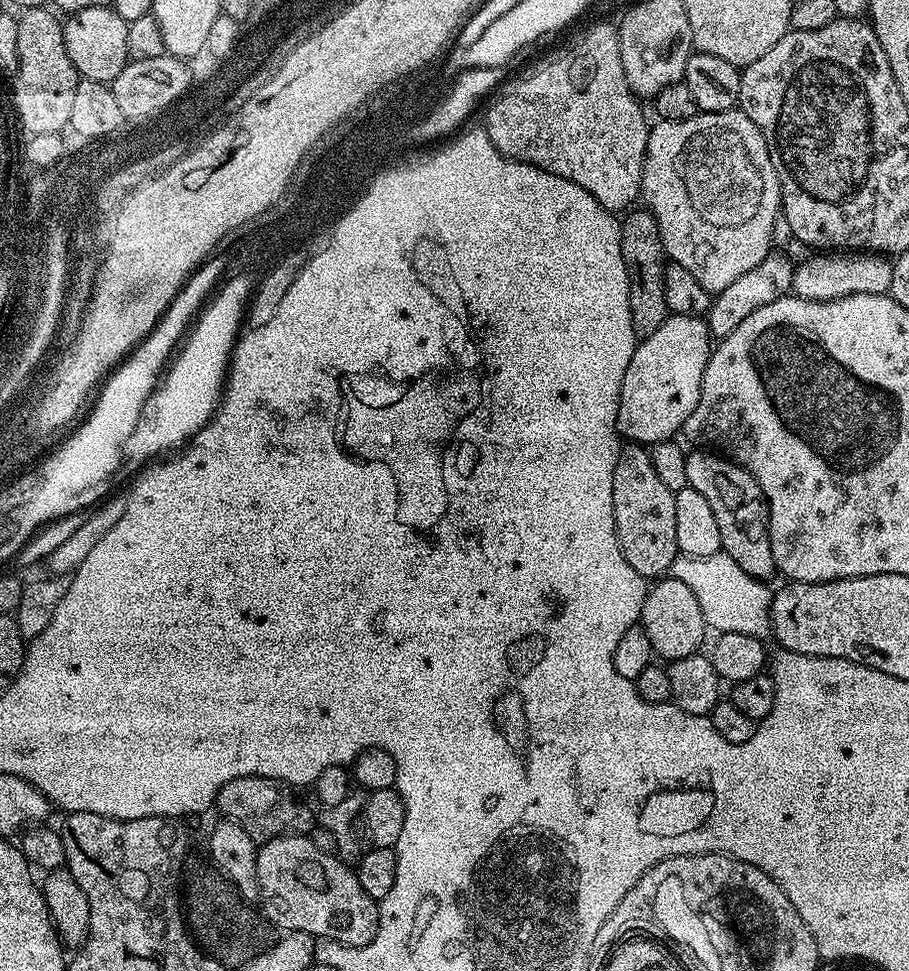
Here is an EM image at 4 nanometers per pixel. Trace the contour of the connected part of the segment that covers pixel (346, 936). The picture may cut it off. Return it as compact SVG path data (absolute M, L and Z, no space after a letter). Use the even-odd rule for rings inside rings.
M285 834L257 847L258 904L263 915L269 924L285 933L305 932L313 938L333 940L346 948L366 946L378 930L377 901L362 890L362 882L358 882L351 867L331 851L323 852L308 838L304 834Z

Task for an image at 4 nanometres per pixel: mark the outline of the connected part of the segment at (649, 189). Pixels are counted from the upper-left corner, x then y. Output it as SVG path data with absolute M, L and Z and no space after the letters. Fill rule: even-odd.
M739 110L700 112L694 118L686 118L682 122L657 119L648 130L648 145L646 146L644 177L642 178L642 200L643 203L648 203L645 204L647 211L652 212L658 222L658 230L667 259L673 264L682 266L682 270L690 270L690 274L694 274L694 278L698 278L698 283L706 286L706 290L713 294L726 290L726 286L730 286L730 282L735 282L737 278L742 278L742 274L754 270L754 266L758 266L758 262L765 260L773 251L774 222L782 212L778 174L774 170L774 162L770 158L768 143L765 142L758 126L754 126L754 122L750 122L750 118L746 118L746 114Z

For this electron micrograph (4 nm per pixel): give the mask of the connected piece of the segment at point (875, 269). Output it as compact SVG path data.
M830 250L818 252L795 265L792 274L793 293L807 300L833 300L852 293L886 294L893 273L892 260L883 253L863 250Z

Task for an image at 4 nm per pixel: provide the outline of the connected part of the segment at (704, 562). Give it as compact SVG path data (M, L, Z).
M723 550L700 556L700 599L702 618L713 633L733 632L734 634L750 634L761 638L769 635L772 627L773 589L767 588L763 579L756 579L742 570L733 558Z

